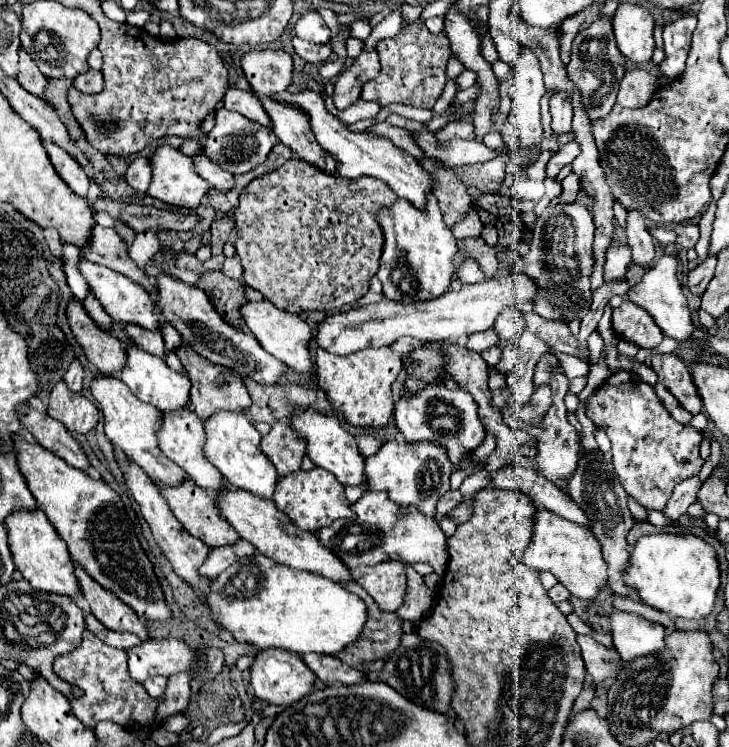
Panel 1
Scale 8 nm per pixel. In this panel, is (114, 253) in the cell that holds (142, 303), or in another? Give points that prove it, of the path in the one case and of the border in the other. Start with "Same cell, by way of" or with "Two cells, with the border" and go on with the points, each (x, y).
Two cells, with the border (81, 255), (85, 259), (97, 263), (97, 265), (104, 265), (117, 273), (121, 273), (121, 275), (126, 275), (131, 281), (141, 286)

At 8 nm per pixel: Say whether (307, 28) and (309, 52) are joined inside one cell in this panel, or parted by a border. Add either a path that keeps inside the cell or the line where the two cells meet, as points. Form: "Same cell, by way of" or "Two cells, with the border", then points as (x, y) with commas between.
Two cells, with the border (294, 36), (297, 36), (299, 37), (299, 39), (304, 39), (305, 41), (314, 44), (327, 44), (329, 42)

